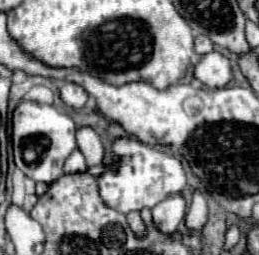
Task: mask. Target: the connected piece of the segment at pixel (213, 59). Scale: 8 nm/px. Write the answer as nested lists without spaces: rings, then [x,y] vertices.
[[[210,51],[200,57],[200,61],[194,65],[192,75],[198,81],[202,81],[206,87],[212,87],[212,89],[224,87],[232,79],[230,61],[222,53]]]

